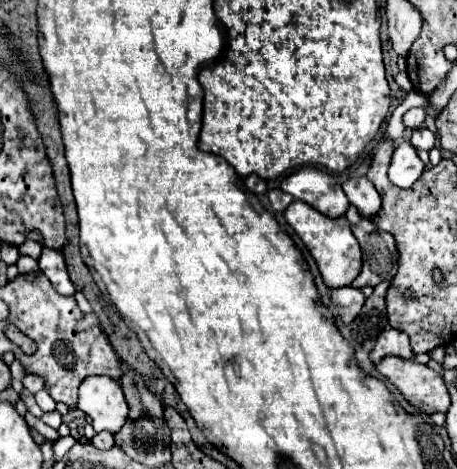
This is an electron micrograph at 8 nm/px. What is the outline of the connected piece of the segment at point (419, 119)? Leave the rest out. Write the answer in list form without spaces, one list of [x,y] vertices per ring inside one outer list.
[[[417,107],[417,109],[409,109],[405,115],[403,115],[403,123],[407,129],[417,129],[423,125],[425,121],[425,107]]]

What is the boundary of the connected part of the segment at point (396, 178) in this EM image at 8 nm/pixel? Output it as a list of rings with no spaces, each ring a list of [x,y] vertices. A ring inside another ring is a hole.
[[[401,143],[395,147],[393,161],[389,167],[389,179],[397,187],[411,187],[419,179],[423,169],[425,165],[417,157],[417,151],[411,143]]]

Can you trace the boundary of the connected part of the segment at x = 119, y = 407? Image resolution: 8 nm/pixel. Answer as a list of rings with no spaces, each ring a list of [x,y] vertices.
[[[91,375],[83,379],[77,407],[91,419],[91,425],[97,433],[117,433],[127,419],[127,403],[121,385],[105,375]]]

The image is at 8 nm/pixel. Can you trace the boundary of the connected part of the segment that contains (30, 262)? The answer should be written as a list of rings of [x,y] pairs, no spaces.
[[[20,255],[16,265],[20,274],[37,272],[39,270],[38,261],[29,256]]]

